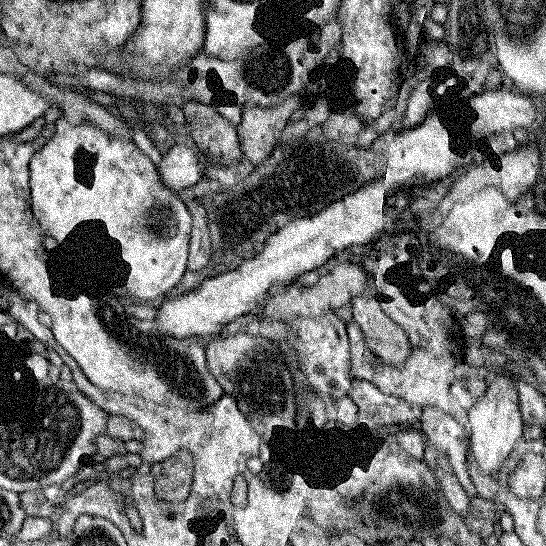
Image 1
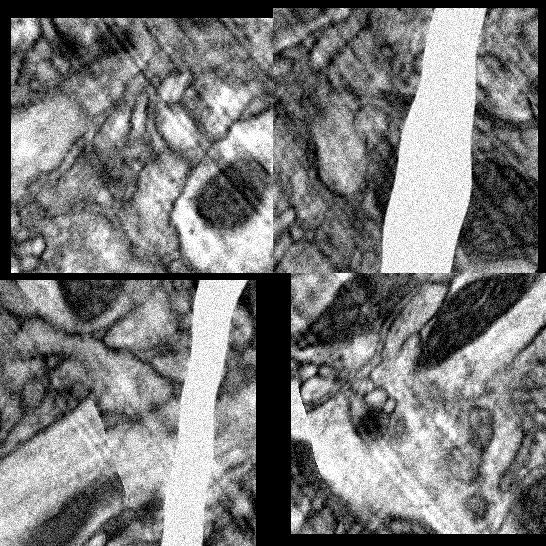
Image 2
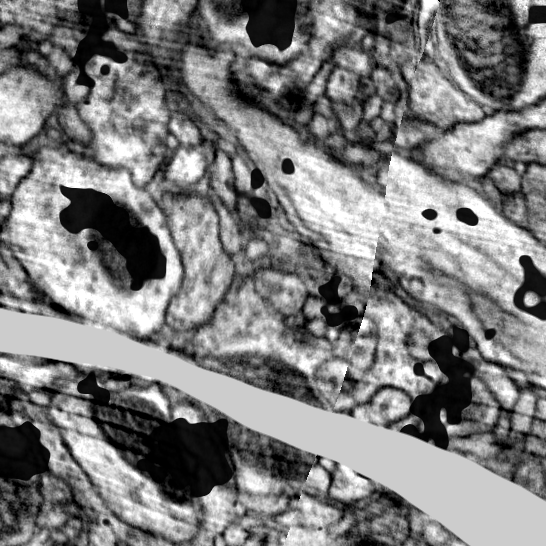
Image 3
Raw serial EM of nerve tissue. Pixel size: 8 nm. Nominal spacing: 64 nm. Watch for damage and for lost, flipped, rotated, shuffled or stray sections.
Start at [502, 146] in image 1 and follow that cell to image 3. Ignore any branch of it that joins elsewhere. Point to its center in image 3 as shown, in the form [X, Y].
[508, 181]

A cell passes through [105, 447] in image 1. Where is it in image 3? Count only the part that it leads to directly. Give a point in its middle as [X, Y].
[54, 516]

